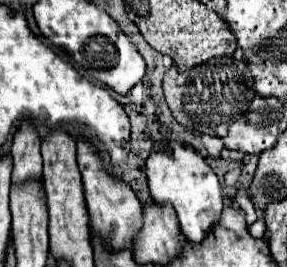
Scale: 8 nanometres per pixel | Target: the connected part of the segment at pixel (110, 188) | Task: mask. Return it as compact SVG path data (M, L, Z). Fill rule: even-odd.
M77 141L77 163L83 177L83 193L85 193L85 203L89 211L91 231L101 239L105 249L111 249L111 251L133 249L135 237L143 225L143 205L125 183L105 173L99 155L95 155L85 141Z

